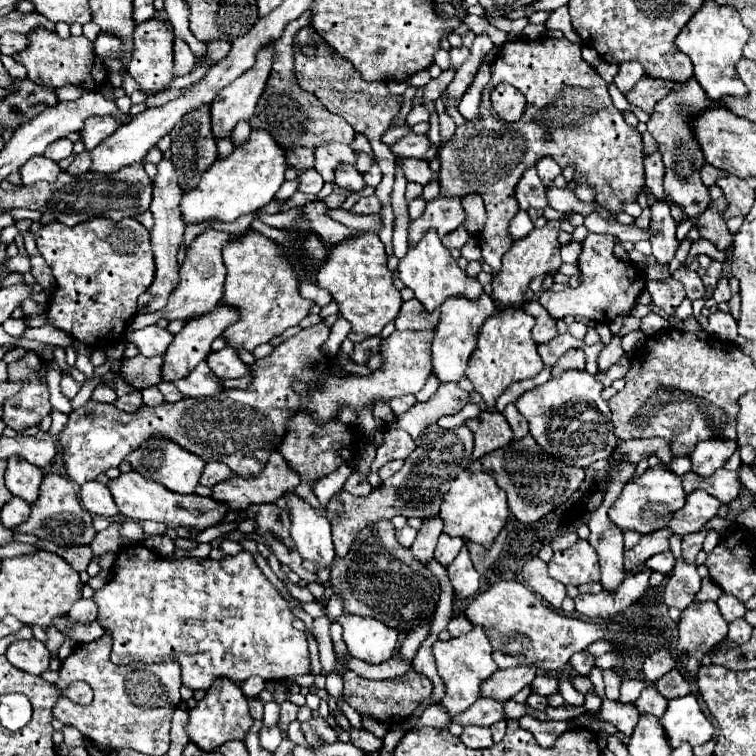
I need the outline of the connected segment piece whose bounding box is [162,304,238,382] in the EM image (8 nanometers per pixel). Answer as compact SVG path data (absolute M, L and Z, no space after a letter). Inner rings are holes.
M218 304L212 312L208 312L208 314L204 314L204 316L198 316L198 318L186 322L184 328L174 336L172 344L168 346L168 350L166 350L166 354L164 354L162 378L164 378L166 382L172 382L172 380L178 380L178 378L186 376L190 368L194 368L198 362L202 362L202 360L210 354L212 340L218 338L218 336L226 330L226 326L230 326L230 324L234 324L234 322L238 322L238 308L226 306L226 304L224 304L224 306Z

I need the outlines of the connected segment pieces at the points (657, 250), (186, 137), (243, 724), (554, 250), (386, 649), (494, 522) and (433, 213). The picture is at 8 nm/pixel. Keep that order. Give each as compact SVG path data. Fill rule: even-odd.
M654 202L650 206L652 220L650 220L650 244L652 254L656 256L658 264L646 268L646 278L650 280L662 280L668 278L668 264L674 258L678 250L678 238L676 238L676 222L670 214L670 204L666 202Z
M202 104L196 110L190 110L184 114L184 118L172 128L172 162L178 172L178 182L182 190L190 190L200 182L200 176L210 168L214 158L218 158L216 152L216 140L210 134L210 104Z
M216 678L206 690L206 696L196 704L196 708L190 710L190 722L186 726L186 732L194 744L198 744L206 752L212 752L230 740L246 740L252 724L254 718L248 712L248 702L240 686L234 684L234 680L230 678Z
M550 220L544 228L534 228L526 238L516 240L512 248L502 256L502 270L494 274L492 280L492 298L496 302L496 312L502 312L506 308L520 306L524 302L524 294L530 288L532 278L554 272L562 266L560 260L560 242L558 242L558 230L560 230L560 220Z
M352 614L340 616L338 622L344 630L342 638L354 658L368 664L382 664L392 658L398 642L398 630L376 622L374 618L358 618Z
M466 468L456 476L452 488L442 498L440 518L444 522L444 532L448 536L468 538L476 544L482 544L484 548L490 548L490 544L494 542L494 538L510 518L506 492L494 482L494 478L488 472L470 472Z
M438 196L434 200L428 202L424 214L418 220L410 222L410 230L408 230L408 242L414 244L418 242L418 238L422 238L422 234L428 228L438 230L440 236L456 230L462 222L466 220L466 212L460 204L460 198L450 198L450 196Z

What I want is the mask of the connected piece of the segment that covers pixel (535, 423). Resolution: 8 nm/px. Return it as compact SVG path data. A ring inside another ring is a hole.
M566 370L558 378L524 392L514 404L530 424L532 438L548 454L570 466L584 468L596 460L606 460L618 438L610 426L610 408L602 400L602 382L586 370Z

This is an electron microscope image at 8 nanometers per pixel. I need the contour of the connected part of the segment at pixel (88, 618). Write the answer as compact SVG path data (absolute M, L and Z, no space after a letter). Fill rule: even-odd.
M80 598L80 600L70 608L68 618L70 618L72 622L76 622L76 624L90 624L90 622L96 620L96 614L98 614L98 608L96 608L94 600L92 600L92 598L90 598L90 600Z

